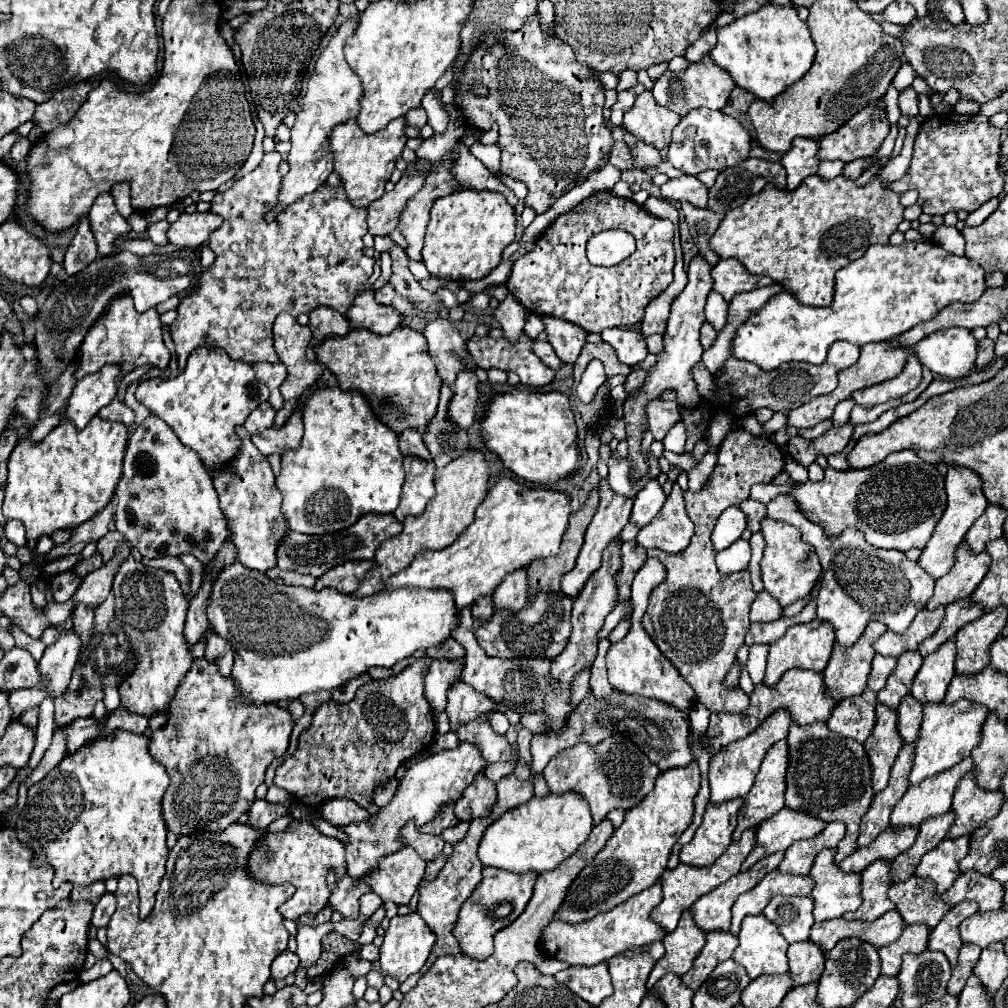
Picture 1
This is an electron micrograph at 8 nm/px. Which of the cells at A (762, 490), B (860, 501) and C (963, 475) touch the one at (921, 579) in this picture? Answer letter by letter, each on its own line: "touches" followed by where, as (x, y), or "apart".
A: touches (778, 496)
B: touches (842, 531)
C: touches (926, 571)

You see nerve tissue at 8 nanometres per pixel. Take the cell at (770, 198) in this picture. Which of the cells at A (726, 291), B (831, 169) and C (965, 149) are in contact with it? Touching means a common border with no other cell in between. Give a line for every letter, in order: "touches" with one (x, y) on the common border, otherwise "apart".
A: touches (749, 271)
B: touches (826, 179)
C: touches (908, 165)

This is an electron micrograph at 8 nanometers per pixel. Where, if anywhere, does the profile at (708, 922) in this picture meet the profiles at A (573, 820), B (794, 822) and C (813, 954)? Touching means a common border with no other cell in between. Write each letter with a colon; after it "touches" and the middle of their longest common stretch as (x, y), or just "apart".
A: apart
B: touches (761, 858)
C: apart

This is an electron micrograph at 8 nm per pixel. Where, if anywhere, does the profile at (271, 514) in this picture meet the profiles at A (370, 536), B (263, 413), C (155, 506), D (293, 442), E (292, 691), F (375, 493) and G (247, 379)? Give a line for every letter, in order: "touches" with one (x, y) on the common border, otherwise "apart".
A: touches (278, 545)
B: touches (246, 430)
C: touches (219, 503)
D: touches (257, 447)
E: touches (250, 567)
F: touches (281, 503)
G: touches (238, 451)

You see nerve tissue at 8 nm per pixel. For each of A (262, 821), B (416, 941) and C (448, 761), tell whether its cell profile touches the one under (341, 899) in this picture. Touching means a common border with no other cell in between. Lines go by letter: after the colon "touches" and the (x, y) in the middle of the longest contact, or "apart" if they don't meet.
A: apart
B: apart
C: touches (351, 876)

